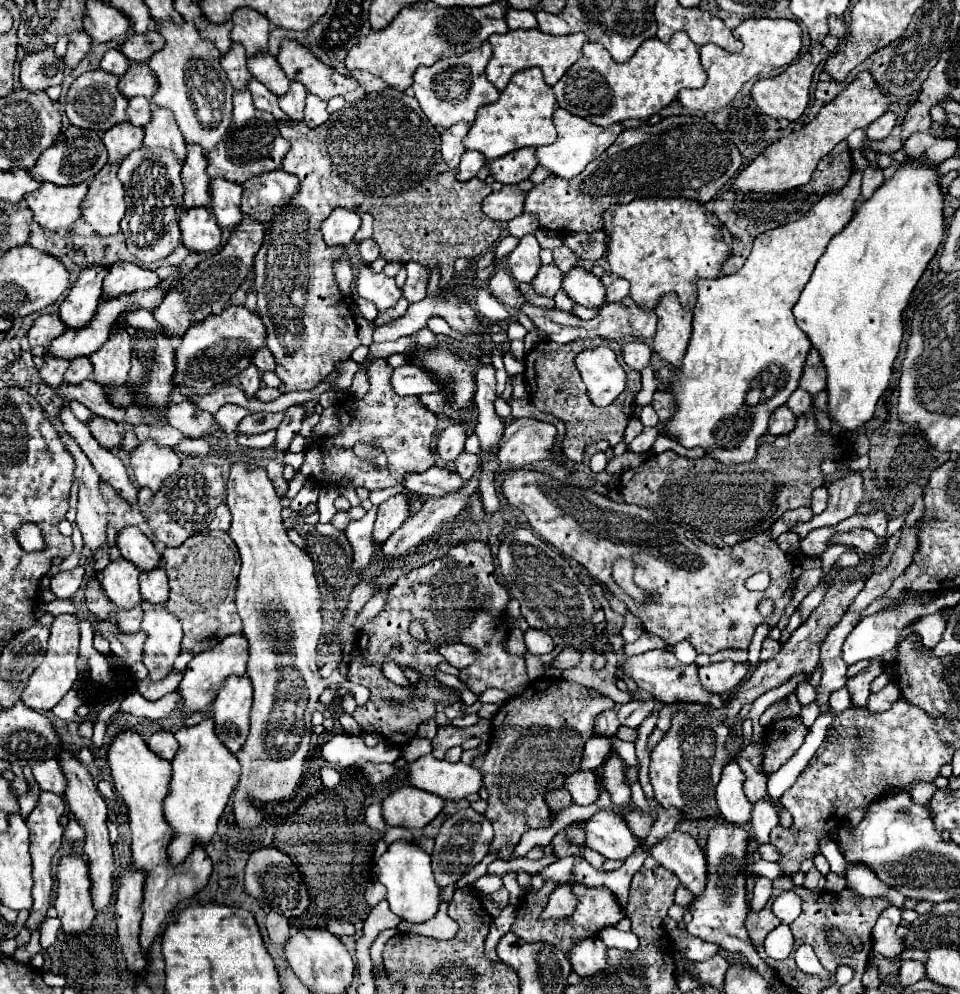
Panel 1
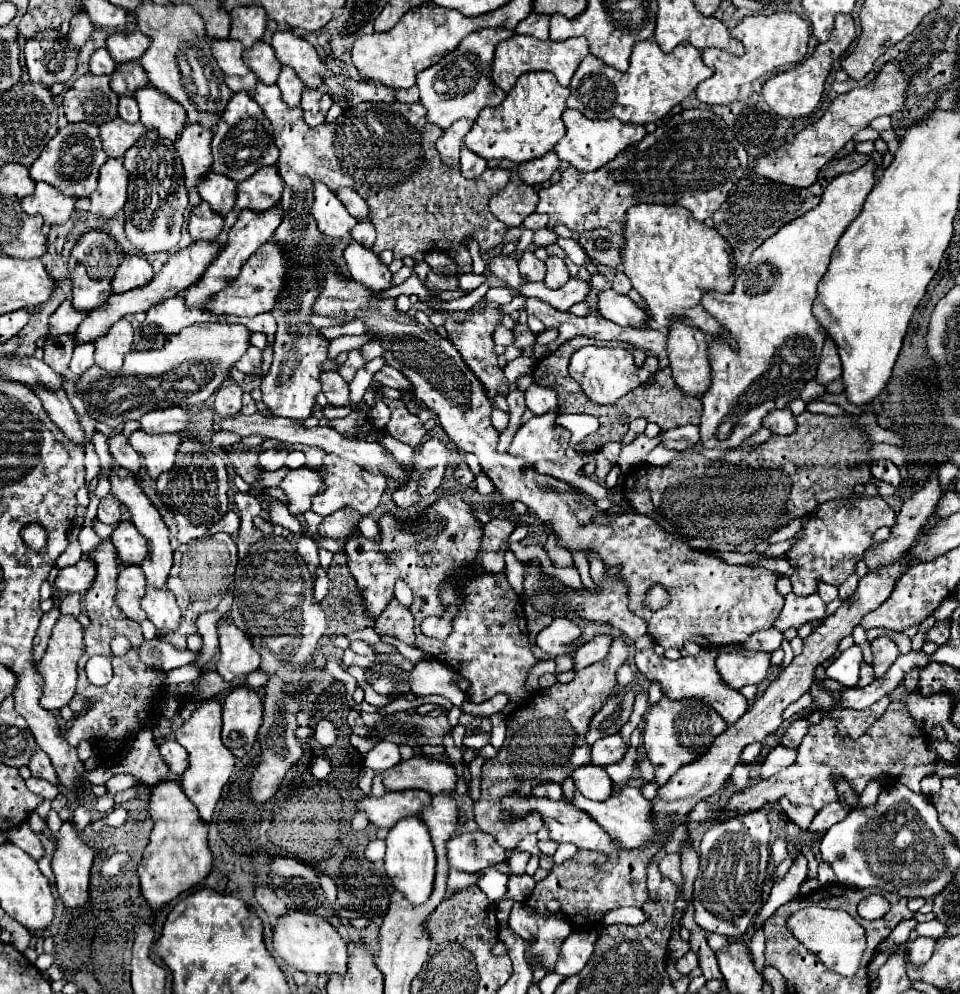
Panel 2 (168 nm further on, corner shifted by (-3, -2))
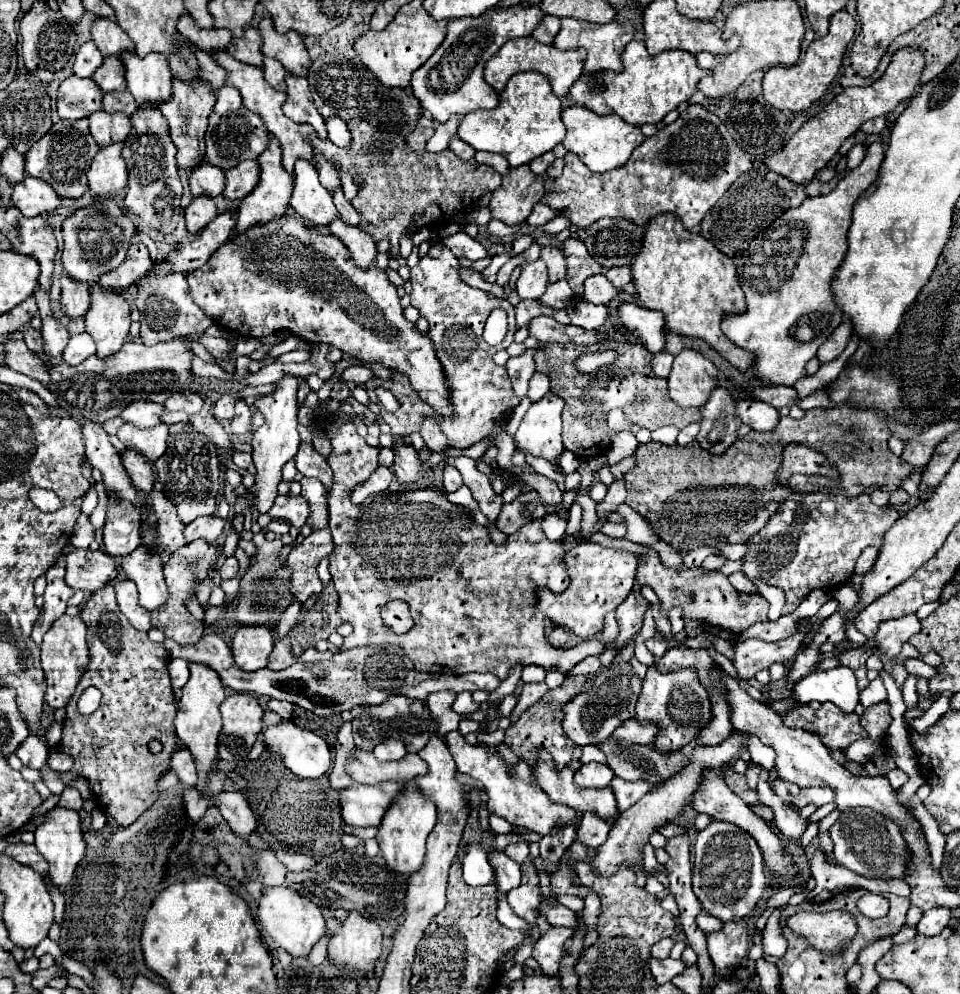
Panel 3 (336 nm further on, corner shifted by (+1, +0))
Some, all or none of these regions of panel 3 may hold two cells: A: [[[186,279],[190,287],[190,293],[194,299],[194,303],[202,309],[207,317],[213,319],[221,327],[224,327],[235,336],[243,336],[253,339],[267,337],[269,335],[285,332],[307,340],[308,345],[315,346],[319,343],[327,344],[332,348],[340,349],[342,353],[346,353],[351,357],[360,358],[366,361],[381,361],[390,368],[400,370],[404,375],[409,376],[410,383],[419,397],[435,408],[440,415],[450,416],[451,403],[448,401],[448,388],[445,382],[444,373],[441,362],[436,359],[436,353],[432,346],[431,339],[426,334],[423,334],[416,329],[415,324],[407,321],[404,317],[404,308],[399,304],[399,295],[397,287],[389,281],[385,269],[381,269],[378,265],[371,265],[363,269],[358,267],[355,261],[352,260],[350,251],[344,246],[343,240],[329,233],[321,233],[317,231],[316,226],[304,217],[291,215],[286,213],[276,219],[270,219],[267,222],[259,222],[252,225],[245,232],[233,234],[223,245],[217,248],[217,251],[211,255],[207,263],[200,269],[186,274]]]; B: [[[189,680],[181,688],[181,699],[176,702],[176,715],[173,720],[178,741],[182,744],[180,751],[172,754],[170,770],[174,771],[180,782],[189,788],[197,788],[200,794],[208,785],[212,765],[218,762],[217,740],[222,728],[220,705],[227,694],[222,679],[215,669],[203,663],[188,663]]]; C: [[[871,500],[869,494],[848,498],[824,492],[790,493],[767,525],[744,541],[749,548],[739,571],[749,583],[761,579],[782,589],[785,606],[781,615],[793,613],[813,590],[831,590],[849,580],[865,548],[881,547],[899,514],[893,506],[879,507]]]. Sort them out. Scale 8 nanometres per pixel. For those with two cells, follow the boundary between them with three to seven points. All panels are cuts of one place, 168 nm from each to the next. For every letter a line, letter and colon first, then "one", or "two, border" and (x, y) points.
A: one
B: two, border (182, 748), (186, 748), (194, 760), (194, 765), (197, 769), (196, 787)
C: one

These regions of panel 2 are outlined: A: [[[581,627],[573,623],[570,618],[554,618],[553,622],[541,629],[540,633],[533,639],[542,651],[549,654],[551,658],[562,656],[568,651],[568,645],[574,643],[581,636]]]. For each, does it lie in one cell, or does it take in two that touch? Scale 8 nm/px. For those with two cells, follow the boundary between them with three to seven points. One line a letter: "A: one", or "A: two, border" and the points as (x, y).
A: one

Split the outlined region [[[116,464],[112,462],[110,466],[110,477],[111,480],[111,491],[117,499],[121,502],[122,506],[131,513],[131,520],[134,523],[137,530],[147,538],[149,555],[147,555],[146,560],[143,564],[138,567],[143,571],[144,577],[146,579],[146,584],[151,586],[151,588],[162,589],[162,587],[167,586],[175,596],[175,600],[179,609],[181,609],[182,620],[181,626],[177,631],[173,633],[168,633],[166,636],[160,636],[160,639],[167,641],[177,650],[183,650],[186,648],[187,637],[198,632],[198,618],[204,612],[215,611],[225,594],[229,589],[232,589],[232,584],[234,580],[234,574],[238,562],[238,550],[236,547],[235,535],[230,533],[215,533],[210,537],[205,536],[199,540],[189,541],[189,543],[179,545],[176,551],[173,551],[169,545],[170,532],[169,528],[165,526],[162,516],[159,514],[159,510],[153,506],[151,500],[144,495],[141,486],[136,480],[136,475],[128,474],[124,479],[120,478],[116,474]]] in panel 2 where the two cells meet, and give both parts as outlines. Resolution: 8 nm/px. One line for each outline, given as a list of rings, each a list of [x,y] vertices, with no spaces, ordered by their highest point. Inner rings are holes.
[[[112,462],[109,477],[112,485],[110,493],[117,497],[122,506],[131,513],[130,521],[132,521],[135,527],[137,527],[137,530],[147,538],[149,555],[147,555],[143,564],[138,566],[144,573],[146,584],[151,586],[151,588],[162,589],[162,587],[167,586],[173,561],[173,550],[169,545],[169,528],[165,526],[165,522],[163,522],[162,516],[159,514],[159,510],[156,509],[153,506],[152,501],[144,495],[141,486],[138,484],[138,480],[136,480],[136,475],[128,474],[124,479],[121,479],[116,474],[116,467],[116,464]]]
[[[215,533],[210,537],[205,536],[199,540],[189,541],[189,543],[179,545],[176,551],[173,551],[173,561],[167,581],[167,587],[172,591],[179,609],[181,609],[181,626],[177,631],[168,633],[166,636],[160,636],[160,639],[167,641],[177,650],[186,648],[187,637],[198,632],[198,618],[204,612],[215,611],[225,594],[232,589],[234,574],[238,562],[238,550],[236,547],[235,535],[230,533]]]

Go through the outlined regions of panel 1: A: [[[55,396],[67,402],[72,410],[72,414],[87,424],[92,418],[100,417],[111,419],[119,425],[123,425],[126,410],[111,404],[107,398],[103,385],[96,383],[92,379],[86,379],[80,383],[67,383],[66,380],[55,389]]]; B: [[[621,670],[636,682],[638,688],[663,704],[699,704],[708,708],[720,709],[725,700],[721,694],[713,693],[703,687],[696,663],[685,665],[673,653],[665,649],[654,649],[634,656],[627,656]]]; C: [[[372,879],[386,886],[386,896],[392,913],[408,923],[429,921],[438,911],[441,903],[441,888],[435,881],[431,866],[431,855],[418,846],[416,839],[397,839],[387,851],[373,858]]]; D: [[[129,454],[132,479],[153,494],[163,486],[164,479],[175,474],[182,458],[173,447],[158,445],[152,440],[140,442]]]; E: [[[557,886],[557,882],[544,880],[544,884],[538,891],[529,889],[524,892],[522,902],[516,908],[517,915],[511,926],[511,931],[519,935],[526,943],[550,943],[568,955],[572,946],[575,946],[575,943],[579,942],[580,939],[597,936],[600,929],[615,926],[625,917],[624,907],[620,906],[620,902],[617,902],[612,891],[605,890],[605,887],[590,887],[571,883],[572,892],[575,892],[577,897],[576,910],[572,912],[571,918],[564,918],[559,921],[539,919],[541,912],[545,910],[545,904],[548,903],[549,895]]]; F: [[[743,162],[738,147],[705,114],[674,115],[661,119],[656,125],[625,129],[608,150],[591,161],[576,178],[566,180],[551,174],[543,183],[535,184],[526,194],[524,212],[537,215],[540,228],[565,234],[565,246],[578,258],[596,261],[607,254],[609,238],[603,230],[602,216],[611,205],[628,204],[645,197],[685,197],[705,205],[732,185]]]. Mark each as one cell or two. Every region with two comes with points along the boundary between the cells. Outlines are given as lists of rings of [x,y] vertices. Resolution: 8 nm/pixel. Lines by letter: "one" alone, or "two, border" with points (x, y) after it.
A: two, border (67, 402), (76, 401), (81, 403), (94, 415)
B: one
C: one
D: one
E: one
F: two, border (602, 230), (597, 229), (590, 232), (577, 231), (565, 234)

